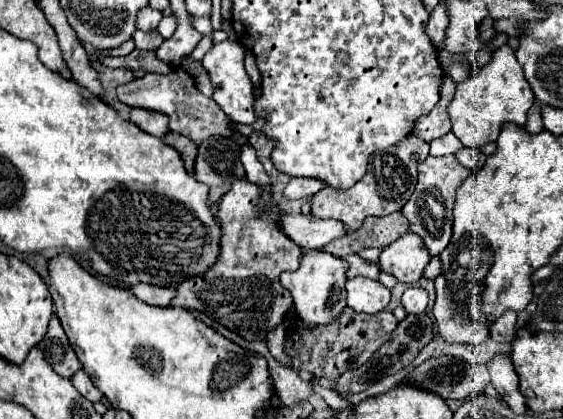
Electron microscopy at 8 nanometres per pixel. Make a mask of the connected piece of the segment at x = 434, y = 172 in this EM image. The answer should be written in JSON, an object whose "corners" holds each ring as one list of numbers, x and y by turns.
{"corners":[[443,155,443,157,427,157,419,165,419,179,417,187,411,195,411,199,403,205,401,213,411,221,411,231,417,233,431,255,439,255,449,239,451,239,451,229,453,229,453,205,455,205,455,191,463,181,471,175,471,169,465,169,463,165,457,163,455,155]]}

